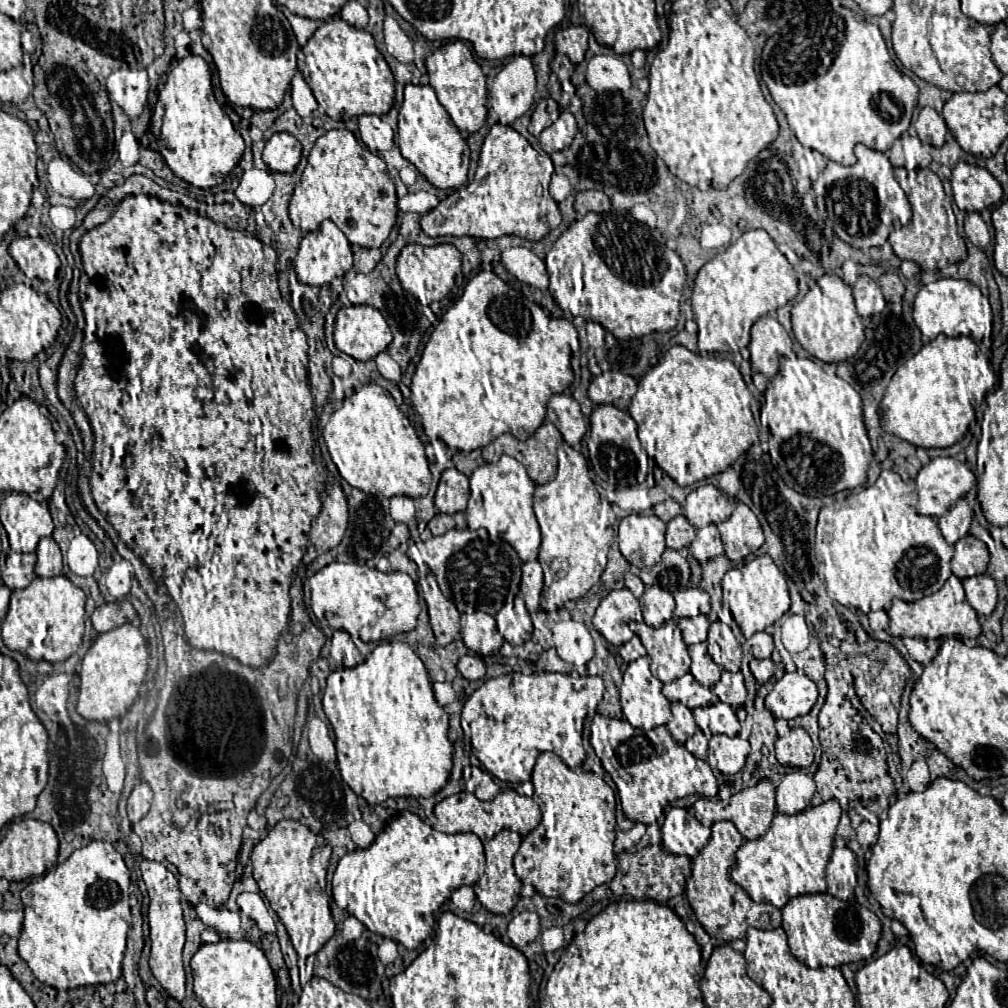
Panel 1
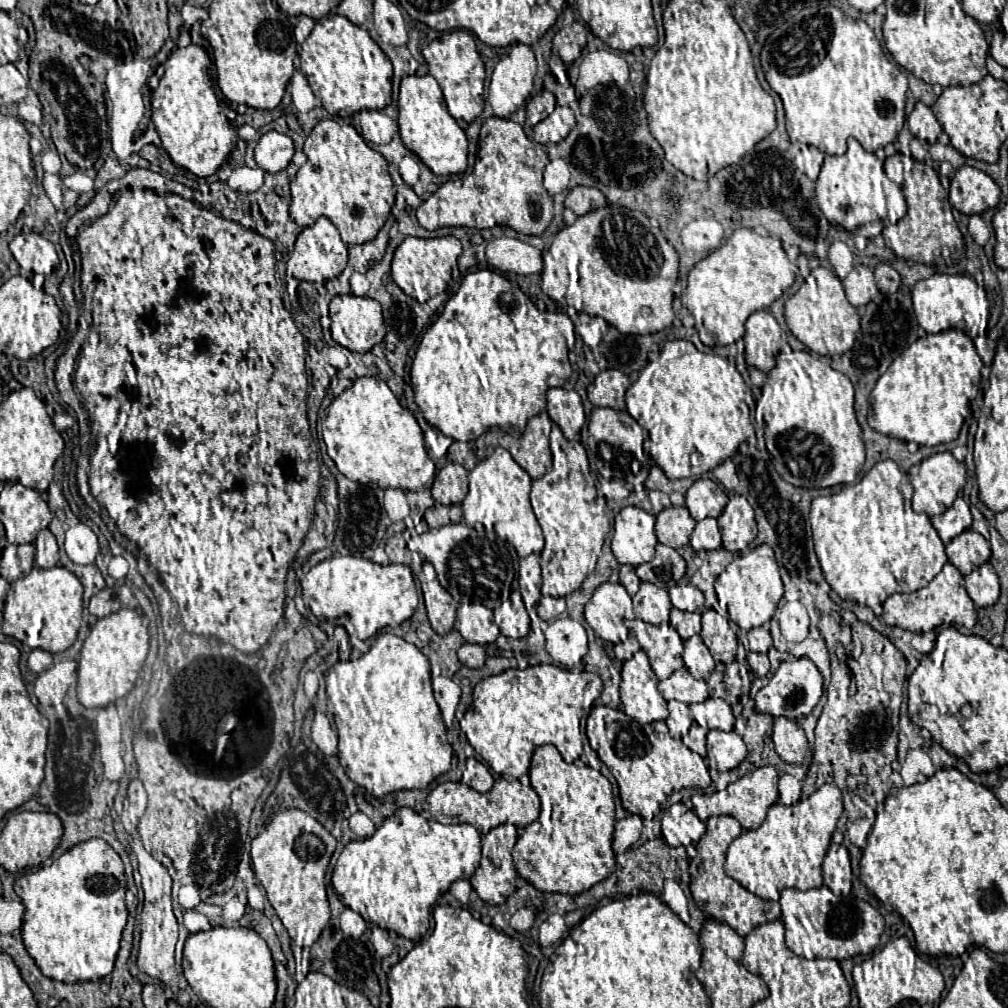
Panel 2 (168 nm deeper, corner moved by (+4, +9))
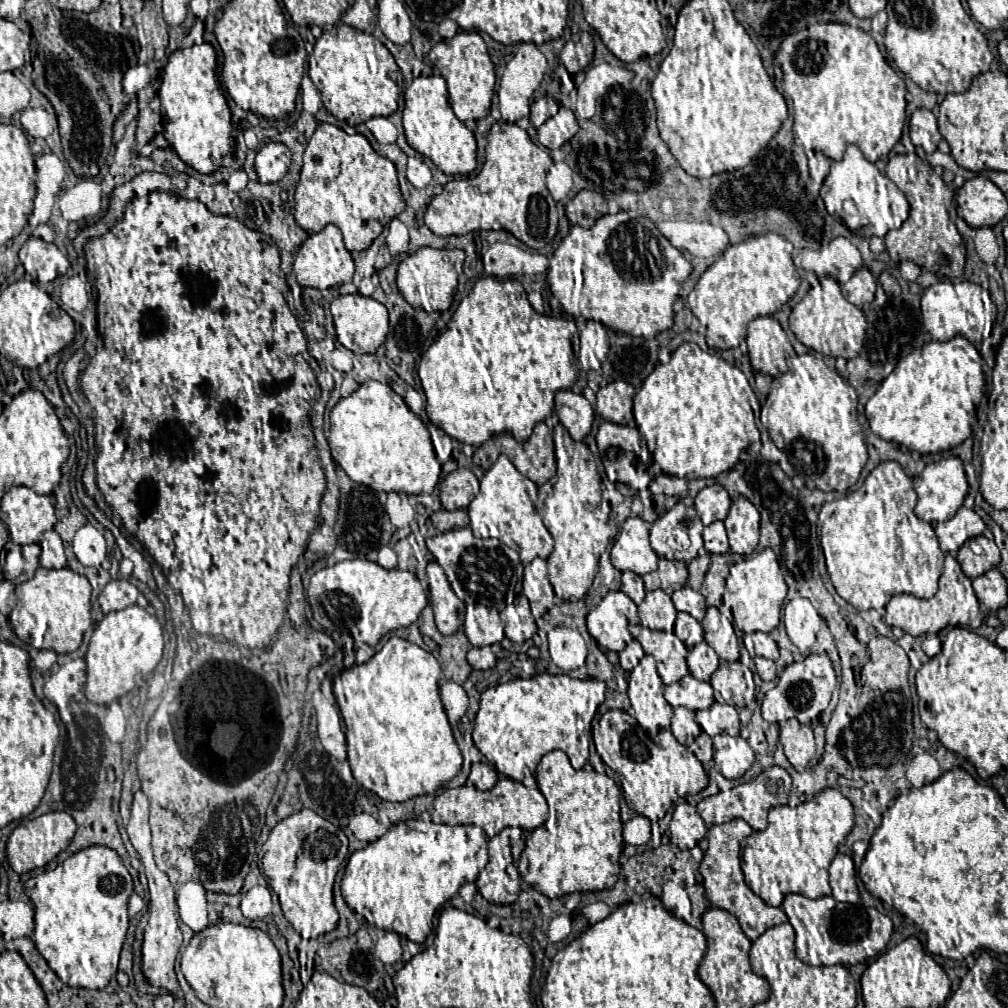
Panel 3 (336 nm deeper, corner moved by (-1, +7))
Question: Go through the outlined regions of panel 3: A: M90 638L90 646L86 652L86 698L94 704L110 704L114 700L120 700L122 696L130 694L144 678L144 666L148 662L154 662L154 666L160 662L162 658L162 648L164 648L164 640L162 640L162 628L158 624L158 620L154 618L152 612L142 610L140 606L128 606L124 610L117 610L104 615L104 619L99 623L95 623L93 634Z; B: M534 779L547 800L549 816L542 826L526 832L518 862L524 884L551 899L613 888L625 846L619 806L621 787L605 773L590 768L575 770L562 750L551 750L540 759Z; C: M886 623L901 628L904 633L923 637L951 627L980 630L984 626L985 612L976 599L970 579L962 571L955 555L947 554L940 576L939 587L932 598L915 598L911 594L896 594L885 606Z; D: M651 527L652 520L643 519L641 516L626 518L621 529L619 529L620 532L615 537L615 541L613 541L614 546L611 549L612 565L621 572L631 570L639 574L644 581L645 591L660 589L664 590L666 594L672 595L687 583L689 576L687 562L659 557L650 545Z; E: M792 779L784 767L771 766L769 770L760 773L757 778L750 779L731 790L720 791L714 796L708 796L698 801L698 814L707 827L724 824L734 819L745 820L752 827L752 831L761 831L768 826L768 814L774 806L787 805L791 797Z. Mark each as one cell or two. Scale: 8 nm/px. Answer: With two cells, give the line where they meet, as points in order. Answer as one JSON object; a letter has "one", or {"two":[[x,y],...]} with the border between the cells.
{"A":"one","B":"one","C":"one","D":{"two":[[659,557],[655,568],[640,576]]},"E":"one"}

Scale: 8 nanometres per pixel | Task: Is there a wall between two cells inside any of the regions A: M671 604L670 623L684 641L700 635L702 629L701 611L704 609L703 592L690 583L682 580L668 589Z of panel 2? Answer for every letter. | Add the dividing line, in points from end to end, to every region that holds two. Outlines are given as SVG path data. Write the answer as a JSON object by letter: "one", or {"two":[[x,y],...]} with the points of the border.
{"A":{"two":[[674,607],[683,611],[700,612]]}}

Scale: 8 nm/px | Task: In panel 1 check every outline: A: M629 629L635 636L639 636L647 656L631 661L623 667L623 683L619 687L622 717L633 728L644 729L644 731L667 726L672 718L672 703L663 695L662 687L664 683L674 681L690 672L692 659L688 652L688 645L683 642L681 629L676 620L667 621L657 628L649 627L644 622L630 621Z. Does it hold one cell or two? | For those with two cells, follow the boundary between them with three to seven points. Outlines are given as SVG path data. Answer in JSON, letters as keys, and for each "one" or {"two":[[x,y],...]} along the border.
{"A":{"two":[[648,655],[649,669],[663,683]]}}

